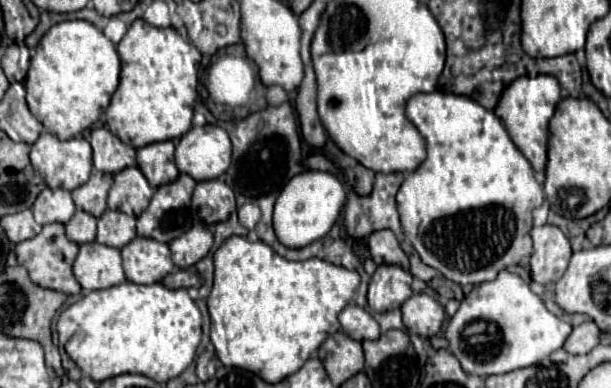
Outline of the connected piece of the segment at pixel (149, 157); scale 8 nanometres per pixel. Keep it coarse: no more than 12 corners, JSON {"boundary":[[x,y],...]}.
{"boundary":[[172,141],[140,147],[136,163],[152,187],[178,177]]}

